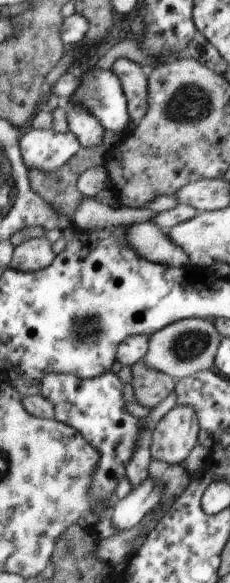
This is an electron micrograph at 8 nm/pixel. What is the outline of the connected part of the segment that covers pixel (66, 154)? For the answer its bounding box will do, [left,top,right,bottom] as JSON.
[20,130,82,171]

